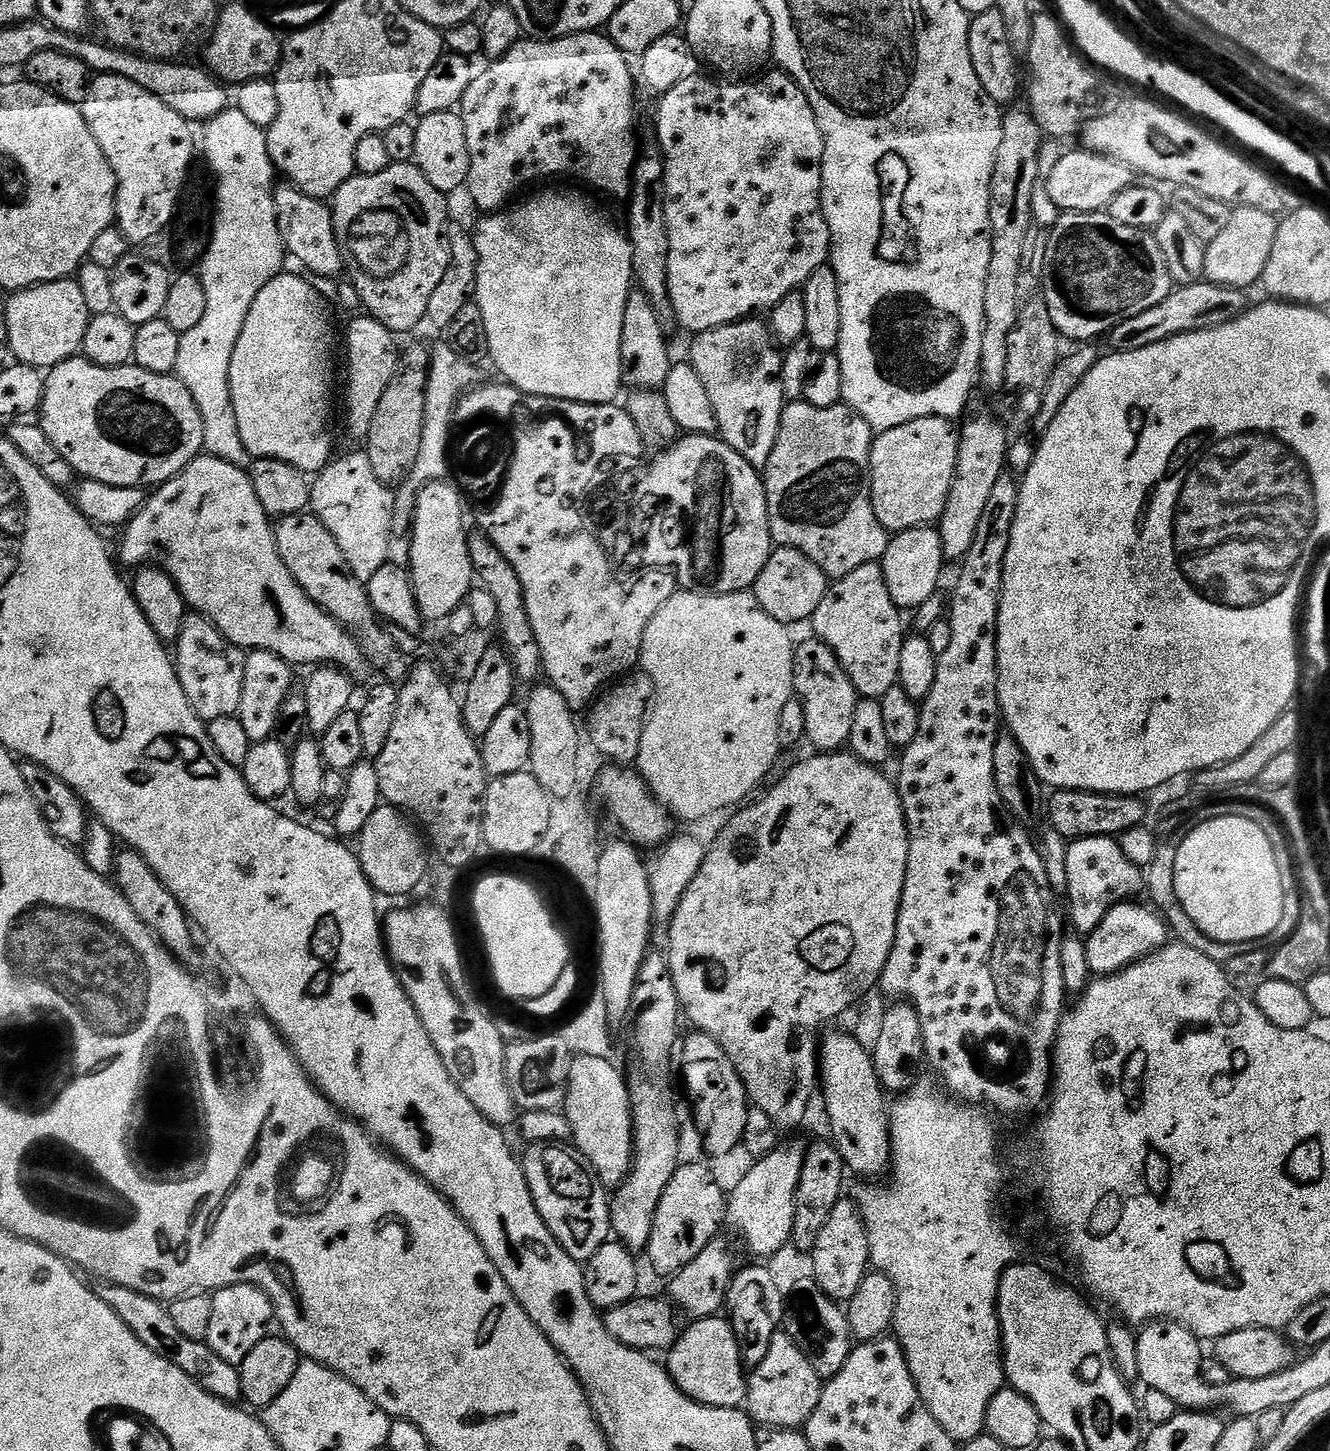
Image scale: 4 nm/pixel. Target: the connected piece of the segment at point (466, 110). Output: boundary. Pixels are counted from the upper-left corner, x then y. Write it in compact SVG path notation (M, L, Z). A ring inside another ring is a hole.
M597 30L595 32L576 32L573 36L563 36L557 40L537 40L535 38L522 38L517 42L512 49L505 54L505 56L493 59L492 64L485 72L477 71L473 75L472 81L470 82L470 90L466 90L466 94L460 99L460 107L458 109L462 122L466 126L466 146L470 150L470 174L468 175L468 183L466 185L466 192L472 195L472 200L481 208L481 213L484 214L495 214L501 210L509 207L512 195L515 194L516 188L520 188L523 184L532 184L535 180L544 180L547 176L573 176L576 180L585 180L588 184L593 184L600 192L609 192L612 196L624 196L627 197L632 191L632 172L636 168L636 161L638 159L638 151L636 152L636 84L637 81L634 79L634 68L630 65L629 57L626 53L621 50L618 46L614 46L614 42L610 37L603 31Z

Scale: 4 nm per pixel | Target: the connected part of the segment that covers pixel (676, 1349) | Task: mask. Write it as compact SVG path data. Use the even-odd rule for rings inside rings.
M720 1314L704 1320L693 1319L691 1323L666 1352L666 1367L672 1381L679 1386L682 1394L699 1404L740 1408L748 1399L748 1376L731 1323Z

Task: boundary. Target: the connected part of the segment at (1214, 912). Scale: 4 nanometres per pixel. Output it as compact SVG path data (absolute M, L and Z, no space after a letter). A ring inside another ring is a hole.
M1220 817L1198 825L1178 848L1174 865L1174 890L1178 902L1197 924L1198 930L1223 945L1262 939L1274 930L1278 922L1282 922L1284 887L1278 875L1274 849L1262 826L1247 818Z

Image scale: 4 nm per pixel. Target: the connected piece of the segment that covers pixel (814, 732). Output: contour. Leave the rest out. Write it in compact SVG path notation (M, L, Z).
M809 638L795 645L796 653L794 654L794 692L802 702L802 710L806 710L806 730L804 735L807 743L812 743L813 749L821 753L835 752L843 749L850 738L850 729L854 723L854 710L856 709L857 694L846 670L838 662L834 650L826 646L820 640Z

